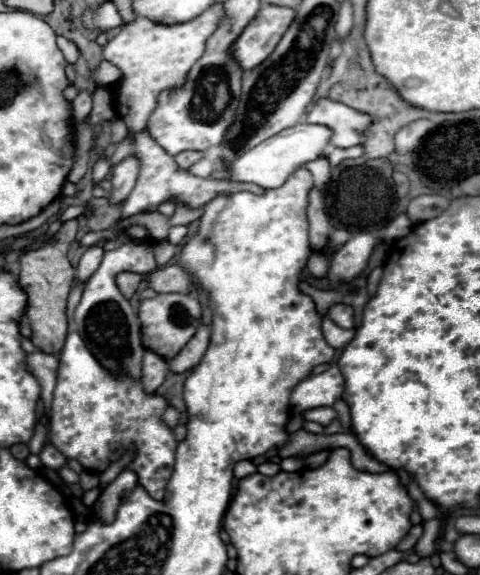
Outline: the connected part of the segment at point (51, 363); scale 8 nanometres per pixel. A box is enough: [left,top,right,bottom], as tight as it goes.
[26,351,58,415]

